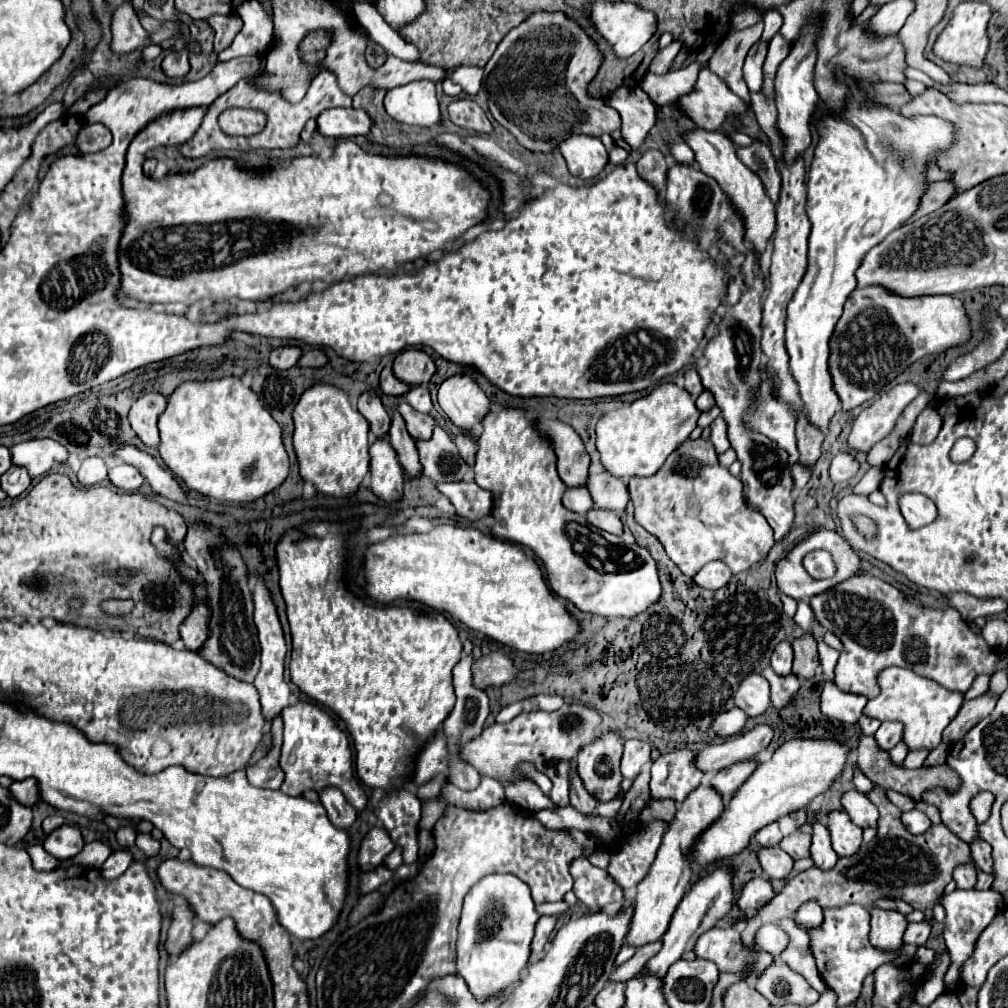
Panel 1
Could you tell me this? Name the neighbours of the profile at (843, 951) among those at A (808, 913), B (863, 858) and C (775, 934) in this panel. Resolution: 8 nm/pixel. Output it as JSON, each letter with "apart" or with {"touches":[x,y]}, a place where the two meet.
{"A":{"touches":[821,925]},"B":{"touches":[847,904]},"C":"apart"}

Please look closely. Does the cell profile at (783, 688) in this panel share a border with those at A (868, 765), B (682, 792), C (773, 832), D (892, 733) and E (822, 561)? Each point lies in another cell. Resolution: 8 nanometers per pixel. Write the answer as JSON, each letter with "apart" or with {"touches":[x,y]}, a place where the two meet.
{"A":"apart","B":"apart","C":"apart","D":"apart","E":"apart"}

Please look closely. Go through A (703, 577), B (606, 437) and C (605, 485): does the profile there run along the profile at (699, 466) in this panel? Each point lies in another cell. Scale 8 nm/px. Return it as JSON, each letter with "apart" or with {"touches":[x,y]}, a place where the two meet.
{"A":{"touches":[715,560]},"B":{"touches":[661,465]},"C":{"touches":[628,489]}}

